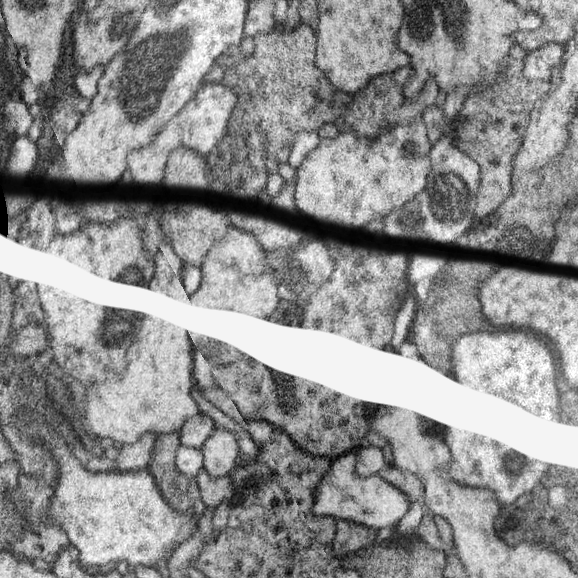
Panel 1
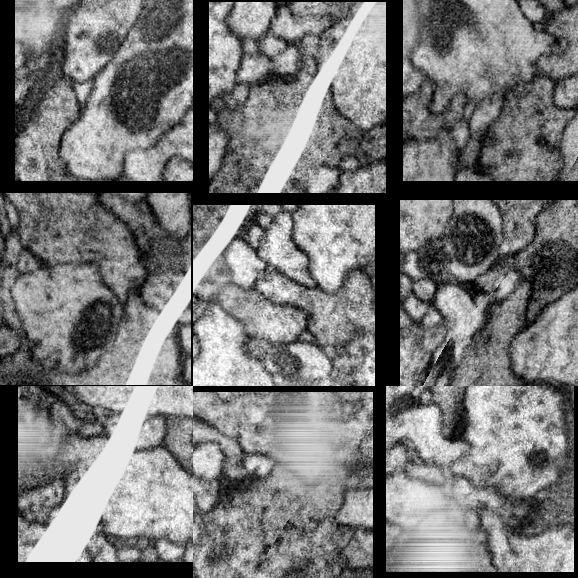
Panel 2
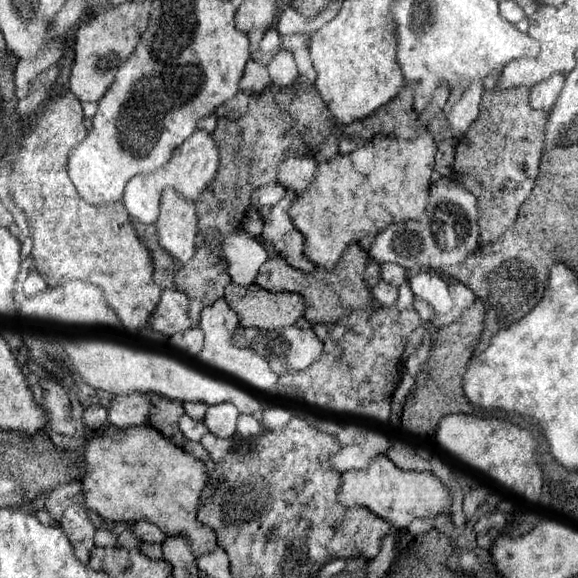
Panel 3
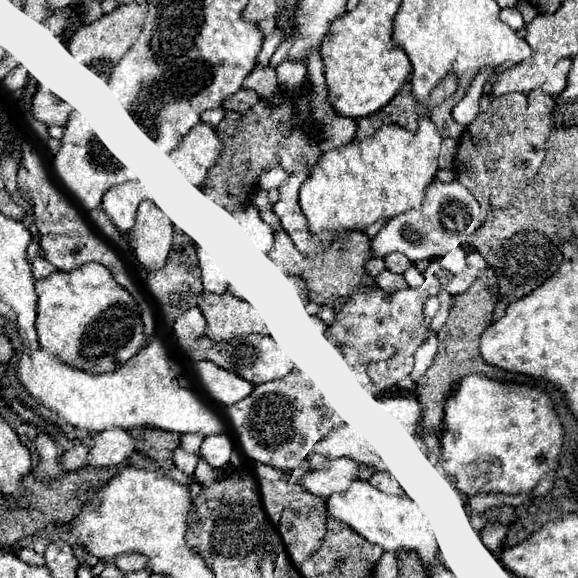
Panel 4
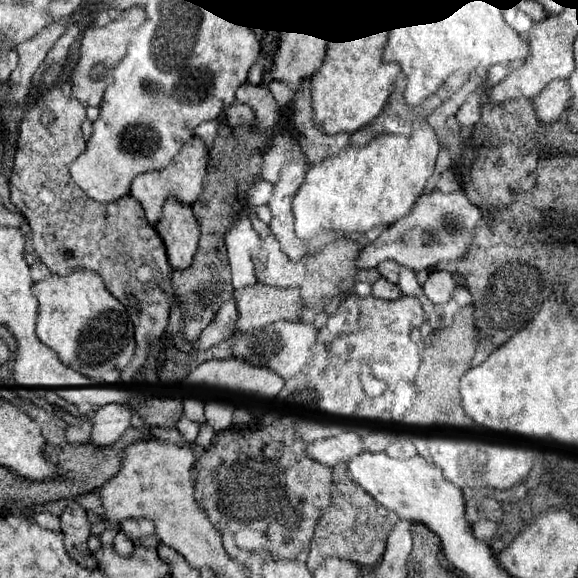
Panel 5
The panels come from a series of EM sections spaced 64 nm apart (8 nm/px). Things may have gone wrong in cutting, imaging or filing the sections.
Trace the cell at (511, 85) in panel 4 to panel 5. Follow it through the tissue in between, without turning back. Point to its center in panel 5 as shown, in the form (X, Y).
(551, 57)

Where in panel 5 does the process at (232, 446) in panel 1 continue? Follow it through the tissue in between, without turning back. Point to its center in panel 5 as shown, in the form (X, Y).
(219, 414)

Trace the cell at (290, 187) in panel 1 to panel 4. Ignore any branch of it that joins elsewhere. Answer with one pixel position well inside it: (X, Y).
(288, 208)

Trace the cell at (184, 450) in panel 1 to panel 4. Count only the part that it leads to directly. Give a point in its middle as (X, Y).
(186, 463)

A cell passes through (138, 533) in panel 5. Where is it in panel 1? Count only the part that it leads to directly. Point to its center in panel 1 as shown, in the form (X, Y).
(150, 577)

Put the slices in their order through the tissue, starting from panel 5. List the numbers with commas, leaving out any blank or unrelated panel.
5, 4, 3, 2, 1

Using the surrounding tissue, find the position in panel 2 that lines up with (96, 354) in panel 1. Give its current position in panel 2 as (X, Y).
(74, 352)

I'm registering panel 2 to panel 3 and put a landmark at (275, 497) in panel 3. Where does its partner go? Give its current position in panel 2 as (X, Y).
(259, 541)

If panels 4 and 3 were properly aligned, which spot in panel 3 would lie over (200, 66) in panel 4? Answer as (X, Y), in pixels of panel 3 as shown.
(196, 70)

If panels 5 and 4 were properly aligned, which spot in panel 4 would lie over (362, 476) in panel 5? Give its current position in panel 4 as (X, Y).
(348, 508)

